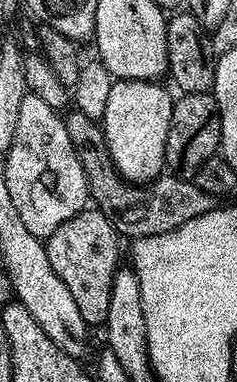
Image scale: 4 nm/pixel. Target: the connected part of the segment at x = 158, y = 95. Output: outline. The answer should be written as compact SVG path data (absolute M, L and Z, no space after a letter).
M114 79L111 95L107 98L107 110L103 127L107 138L107 150L111 150L111 158L124 180L132 180L135 184L146 185L156 181L166 171L165 147L167 146L167 130L171 126L174 93L164 88L164 83L155 80L118 80Z

